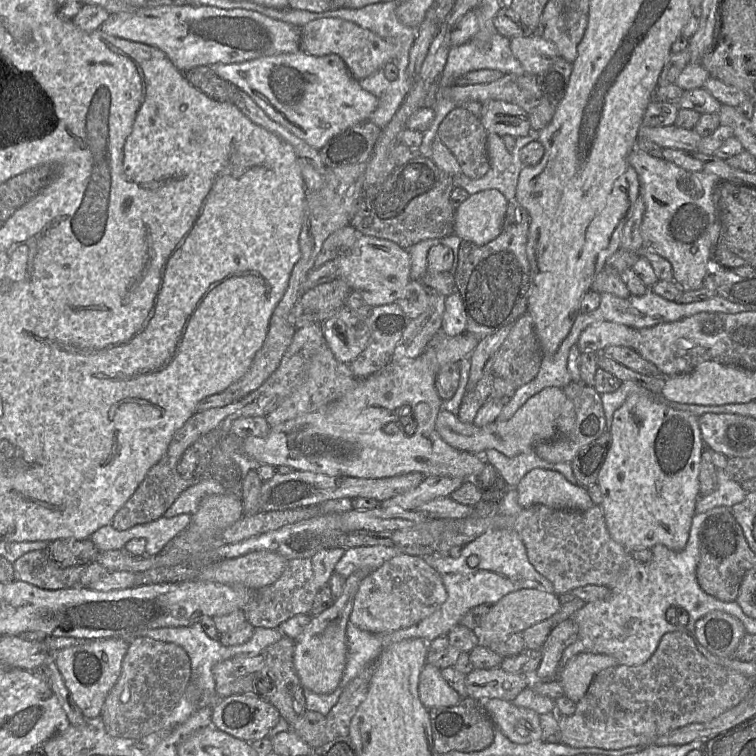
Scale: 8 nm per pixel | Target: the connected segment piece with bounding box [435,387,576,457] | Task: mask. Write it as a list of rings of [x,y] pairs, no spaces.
[[[547,387],[529,398],[507,421],[494,421],[478,427],[473,423],[464,423],[457,415],[441,409],[436,418],[435,429],[448,445],[457,450],[481,455],[487,449],[495,449],[513,457],[527,451],[527,448],[534,448],[540,442],[567,436],[574,428],[575,419],[573,402],[563,389]]]

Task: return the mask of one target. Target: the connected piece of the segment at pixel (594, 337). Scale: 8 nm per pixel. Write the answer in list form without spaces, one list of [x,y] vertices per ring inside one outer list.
[[[602,321],[588,326],[577,346],[583,352],[603,352],[608,346],[625,346],[637,351],[641,341],[639,330],[622,324]]]

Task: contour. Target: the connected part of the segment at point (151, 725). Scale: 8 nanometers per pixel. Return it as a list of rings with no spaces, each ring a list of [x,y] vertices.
[[[149,637],[134,639],[122,664],[121,675],[109,692],[101,717],[107,733],[113,737],[136,739],[167,727],[167,718],[179,707],[191,679],[191,660],[184,648]]]

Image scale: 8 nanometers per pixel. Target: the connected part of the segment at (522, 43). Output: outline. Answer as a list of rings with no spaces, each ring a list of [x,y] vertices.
[[[542,35],[514,37],[510,48],[526,73],[531,75],[542,73],[560,56],[556,45]]]

